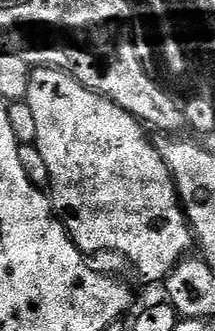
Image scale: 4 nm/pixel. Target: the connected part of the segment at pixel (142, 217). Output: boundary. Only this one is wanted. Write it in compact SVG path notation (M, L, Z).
M51 69L33 70L29 77L29 91L26 102L31 112L34 113L34 121L38 128L38 137L35 141L36 149L42 155L46 168L49 169L52 208L56 210L56 215L59 216L60 222L67 229L68 235L71 236L76 247L88 257L98 254L99 251L117 251L118 254L125 255L136 266L141 277L148 283L157 282L156 284L159 284L167 279L169 273L180 264L181 259L191 252L188 250L191 249L192 245L194 247L194 234L192 232L192 224L188 222L188 216L185 214L180 202L180 194L176 191L176 182L172 180L170 169L163 157L158 153L155 142L151 138L148 140L149 132L146 130L145 124L141 123L139 119L136 119L130 113L126 113L126 109L114 105L114 101L110 101L106 97L86 89L81 83L74 81L74 77L70 77L65 71L54 71Z

